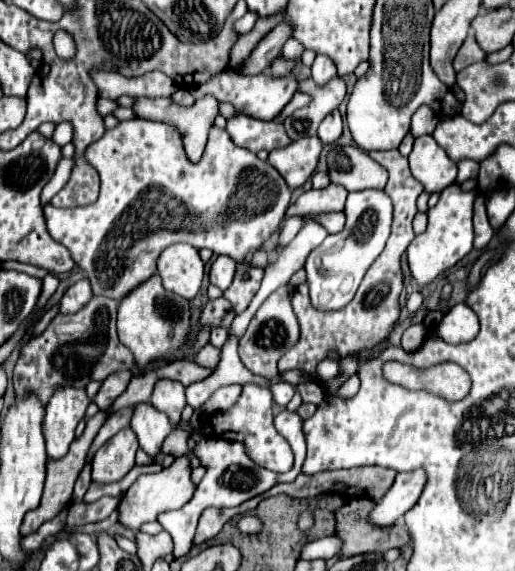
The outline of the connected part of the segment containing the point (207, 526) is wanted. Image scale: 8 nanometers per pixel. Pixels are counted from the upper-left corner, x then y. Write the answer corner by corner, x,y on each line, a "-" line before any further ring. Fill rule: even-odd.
249,499
247,503
243,503
239,507
231,507
231,509
205,509
199,519
199,525
197,525
195,543
203,543
203,541
213,539
229,519
233,519
235,515
247,513
247,511
255,509
257,505
259,505
259,501

